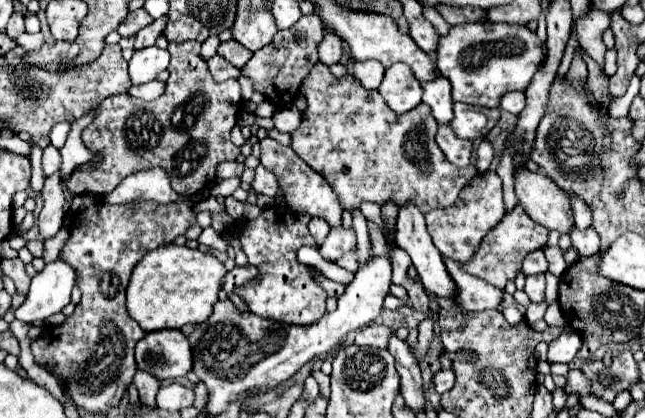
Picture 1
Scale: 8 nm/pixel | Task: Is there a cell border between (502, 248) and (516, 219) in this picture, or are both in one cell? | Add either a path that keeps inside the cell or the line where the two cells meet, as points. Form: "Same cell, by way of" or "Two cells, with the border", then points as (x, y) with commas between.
Same cell, by way of (512, 234)

